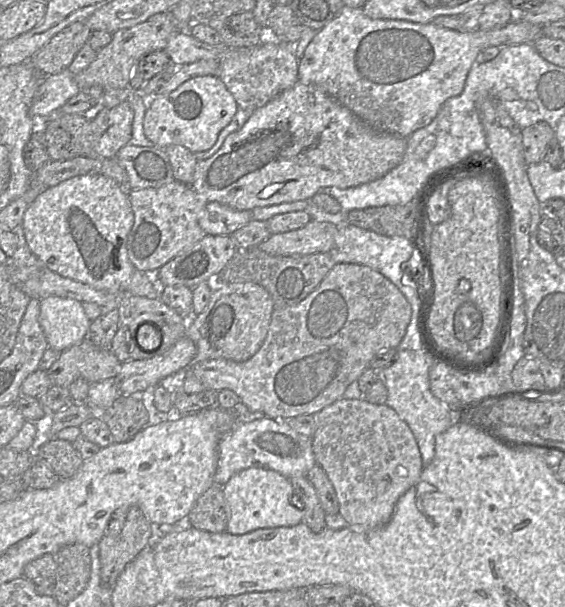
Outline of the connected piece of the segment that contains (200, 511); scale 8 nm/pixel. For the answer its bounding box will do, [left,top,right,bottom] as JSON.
[187,485,229,533]

